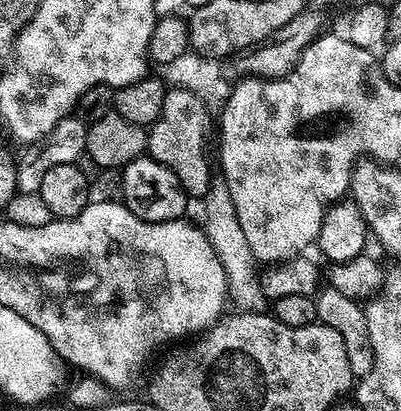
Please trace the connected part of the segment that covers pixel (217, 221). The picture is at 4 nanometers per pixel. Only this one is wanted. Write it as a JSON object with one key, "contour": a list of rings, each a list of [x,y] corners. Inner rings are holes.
{"contour":[[[221,177],[213,178],[204,197],[204,223],[202,230],[209,245],[212,247],[217,258],[220,259],[221,266],[224,267],[226,284],[229,296],[240,302],[247,310],[258,311],[263,308],[265,296],[262,294],[261,278],[256,265],[258,259],[252,255],[252,249],[245,238],[244,231],[241,230],[240,221],[236,214],[236,205],[232,202],[232,195],[228,185]]]}

